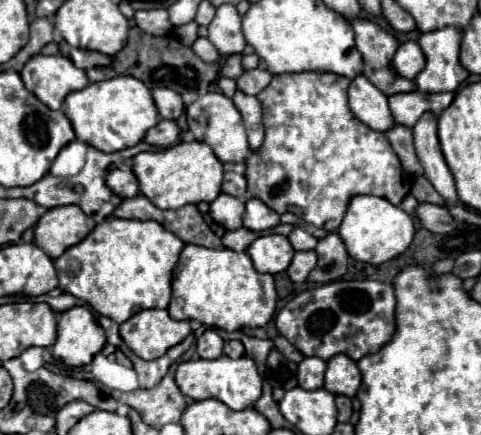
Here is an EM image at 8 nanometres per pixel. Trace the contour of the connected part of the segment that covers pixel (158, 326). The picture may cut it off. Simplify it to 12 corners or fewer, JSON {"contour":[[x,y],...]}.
{"contour":[[144,309],[120,325],[142,359],[158,359],[190,335],[188,321]]}

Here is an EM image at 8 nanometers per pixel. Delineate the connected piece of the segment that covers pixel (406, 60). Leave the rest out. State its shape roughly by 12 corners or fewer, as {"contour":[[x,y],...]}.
{"contour":[[406,41],[392,65],[400,77],[414,79],[424,69],[420,45]]}

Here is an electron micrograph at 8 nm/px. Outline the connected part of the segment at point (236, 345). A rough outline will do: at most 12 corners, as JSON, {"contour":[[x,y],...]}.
{"contour":[[228,341],[224,355],[240,359],[244,355],[244,345],[240,341]]}

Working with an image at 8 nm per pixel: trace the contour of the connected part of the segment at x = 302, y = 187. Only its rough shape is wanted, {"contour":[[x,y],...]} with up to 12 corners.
{"contour":[[282,73],[256,97],[248,193],[336,231],[412,177],[348,105],[350,79]]}

